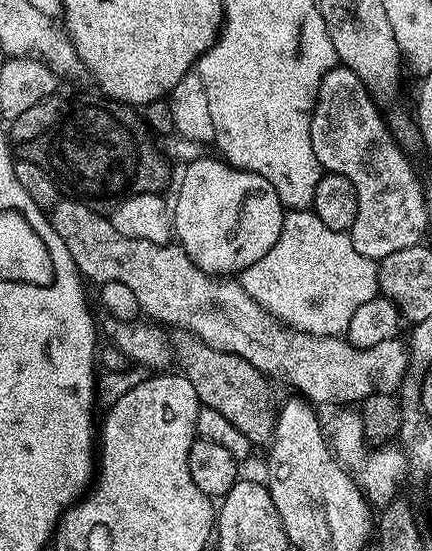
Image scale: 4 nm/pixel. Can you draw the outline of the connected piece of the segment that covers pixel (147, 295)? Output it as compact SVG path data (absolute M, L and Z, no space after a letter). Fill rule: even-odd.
M70 198L60 199L50 209L51 224L60 236L62 247L69 250L73 262L79 267L79 274L84 281L109 286L113 282L121 282L121 286L129 286L139 303L139 311L148 321L160 325L176 324L176 329L191 332L201 338L211 348L233 354L237 358L245 358L268 378L287 376L291 384L300 388L302 395L316 406L322 404L339 404L335 406L351 406L370 396L390 396L398 393L409 372L409 348L402 339L380 342L369 349L357 349L346 338L338 336L310 336L297 332L280 324L256 300L243 289L242 283L235 278L211 276L198 268L185 254L185 250L177 242L170 244L154 244L141 242L141 238L125 238L125 234L117 234L113 230L110 219L102 211L82 200Z

